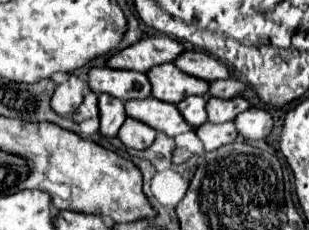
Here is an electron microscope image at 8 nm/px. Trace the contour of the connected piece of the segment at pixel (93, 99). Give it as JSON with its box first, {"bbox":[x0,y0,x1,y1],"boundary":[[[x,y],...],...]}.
{"bbox":[72,92,98,124],"boundary":[[[94,92],[84,94],[84,102],[78,106],[78,110],[72,116],[72,120],[78,124],[86,118],[98,118],[98,96]]]}

